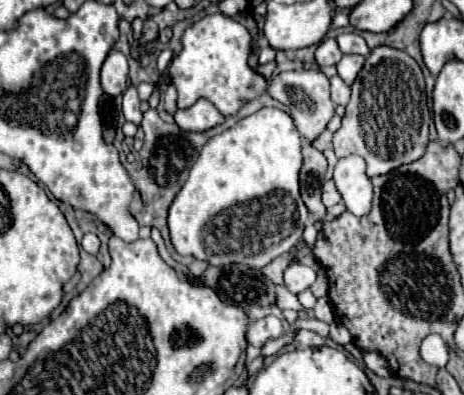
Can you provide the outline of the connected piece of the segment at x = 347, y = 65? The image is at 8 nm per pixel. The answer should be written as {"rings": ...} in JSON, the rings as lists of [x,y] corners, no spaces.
{"rings":[[[343,55],[343,59],[337,63],[337,75],[347,83],[347,85],[353,85],[357,73],[361,71],[365,63],[365,57],[361,55]]]}

